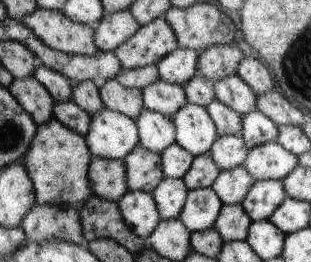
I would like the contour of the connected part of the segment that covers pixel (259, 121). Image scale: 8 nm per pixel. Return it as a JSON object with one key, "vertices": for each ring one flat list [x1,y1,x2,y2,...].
{"vertices":[[253,109,241,118,242,129,239,134,243,137,248,149,277,140,278,126,259,109]]}

